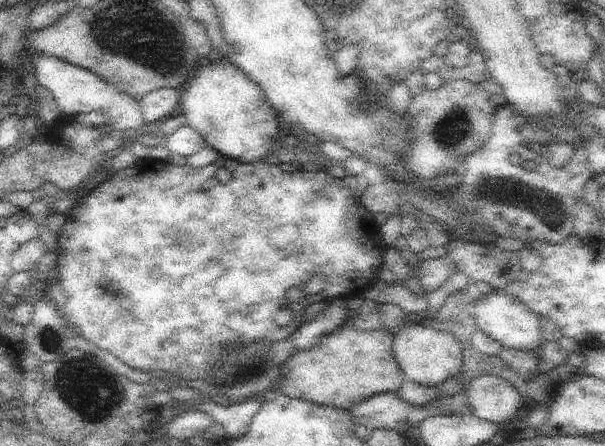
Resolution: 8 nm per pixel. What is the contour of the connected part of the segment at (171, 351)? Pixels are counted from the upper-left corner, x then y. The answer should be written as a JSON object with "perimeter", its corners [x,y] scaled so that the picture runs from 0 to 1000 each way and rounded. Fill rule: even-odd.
{"perimeter":[[[364,348],[364,350],[362,350],[362,354],[359,354],[359,359],[355,359],[355,363],[349,363],[349,368],[345,368],[345,370],[344,370],[344,372],[339,372],[339,374],[336,374],[336,377],[327,377],[327,374],[316,374],[316,372],[314,372],[314,370],[312,370],[312,368],[311,368],[311,365],[307,365],[307,368],[306,368],[306,370],[304,370],[304,372],[286,372],[286,368],[283,368],[283,363],[281,363],[281,361],[279,361],[279,363],[268,363],[268,361],[260,361],[260,359],[250,359],[250,354],[240,354],[240,359],[236,359],[236,357],[228,357],[228,359],[226,359],[226,361],[225,361],[225,363],[223,363],[223,368],[220,368],[220,372],[217,372],[217,374],[215,374],[215,377],[210,377],[210,379],[208,379],[208,381],[200,381],[200,383],[197,383],[197,386],[193,386],[193,388],[190,388],[190,390],[183,390],[183,399],[180,399],[180,404],[174,404],[174,408],[169,408],[169,410],[167,410],[167,415],[165,415],[165,417],[160,417],[160,422],[155,422],[155,424],[154,424],[154,426],[150,426],[150,430],[144,430],[144,433],[140,433],[140,435],[139,435],[139,437],[137,437],[137,439],[136,439],[136,442],[134,442],[134,444],[131,444],[131,446],[129,446],[129,451],[127,451],[127,457],[126,457],[126,460],[124,460],[124,462],[122,462],[122,464],[121,464],[121,466],[119,466],[119,469],[117,469],[117,471],[116,471],[116,473],[114,473],[114,475],[112,475],[112,478],[111,478],[111,480],[107,480],[107,504],[106,504],[106,507],[104,507],[104,509],[102,509],[102,513],[101,513],[101,516],[99,516],[99,518],[98,518],[98,520],[96,520],[96,538],[94,538],[94,554],[93,554],[93,558],[91,558],[91,565],[93,565],[93,603],[94,603],[94,608],[96,608],[96,610],[98,610],[98,614],[96,614],[96,623],[94,623],[94,628],[98,628],[98,630],[99,630],[99,632],[101,632],[101,641],[104,641],[104,650],[107,650],[107,664],[111,664],[111,682],[107,682],[107,686],[104,686],[104,697],[102,697],[102,700],[101,700],[101,704],[102,704],[102,706],[104,706],[104,711],[106,711],[106,713],[107,713],[107,717],[109,717],[109,720],[111,720],[111,724],[112,724],[112,729],[114,729],[114,733],[116,733],[116,738],[117,738],[117,735],[121,735],[121,738],[122,738],[122,740],[124,740],[124,742],[126,742],[126,744],[129,744],[129,747],[134,747],[134,749],[136,749],[136,753],[137,753],[137,756],[139,756],[139,758],[140,758],[140,760],[142,760],[142,762],[147,762],[147,765],[149,765],[149,767],[150,767],[150,769],[154,769],[154,771],[157,771],[157,774],[159,774],[159,776],[164,776],[164,780],[167,780],[167,783],[169,783],[169,785],[174,785],[174,787],[175,787],[175,789],[180,789],[180,791],[182,791],[182,794],[187,794],[187,796],[188,796],[188,800],[192,800],[192,803],[197,803],[197,807],[200,807],[200,812],[203,812],[203,814],[205,814],[205,816],[210,816],[210,821],[213,821],[213,823],[215,823],[215,825],[223,825],[223,827],[228,827],[228,830],[236,830],[236,832],[238,832],[238,834],[246,834],[246,836],[250,836],[250,834],[264,834],[264,836],[266,836],[266,839],[268,839],[268,841],[273,841],[273,843],[279,843],[279,845],[281,845],[281,848],[291,848],[291,850],[293,850],[293,852],[316,852],[316,854],[322,854],[322,852],[324,852],[324,850],[331,850],[331,852],[340,852],[340,850],[342,850],[342,843],[344,843],[344,841],[345,841],[345,834],[349,834],[349,825],[352,825],[352,821],[355,821],[355,816],[359,816],[359,812],[362,812],[362,807],[365,807],[365,798],[367,798],[367,796],[369,796],[369,780],[375,780],[375,785],[382,785],[382,780],[388,780],[388,783],[392,783],[392,780],[395,780],[395,776],[397,776],[397,774],[398,774],[398,771],[402,771],[402,776],[408,776],[408,771],[415,771],[415,767],[425,767],[425,762],[440,762],[440,760],[443,760],[443,762],[448,762],[448,765],[450,765],[450,767],[456,767],[456,765],[471,765],[471,762],[473,762],[473,760],[474,760],[474,758],[476,758],[476,756],[478,756],[478,753],[481,753],[481,749],[484,749],[484,747],[488,747],[488,744],[489,744],[489,742],[491,742],[491,740],[493,740],[493,738],[494,738],[494,731],[498,731],[498,726],[499,726],[499,724],[501,724],[501,706],[502,706],[502,702],[504,702],[504,695],[506,695],[506,693],[507,693],[507,691],[509,691],[509,688],[511,688],[511,686],[512,686],[512,684],[514,684],[514,682],[519,682],[519,679],[524,679],[524,677],[532,677],[532,675],[537,675],[537,673],[550,673],[550,668],[572,668],[572,670],[574,670],[574,673],[577,673],[577,670],[580,670],[580,668],[587,668],[587,666],[602,666],[602,659],[603,659],[603,657],[605,657],[605,655],[607,655],[607,650],[610,650],[610,646],[613,646],[613,641],[617,641],[617,632],[620,632],[620,623],[623,623],[623,621],[626,621],[626,601],[630,601],[630,592],[633,592],[633,578],[635,578],[635,570],[636,570],[636,565],[638,565],[638,561],[640,561],[640,554],[638,554],[638,547],[636,547],[636,543],[635,543],[635,540],[633,540],[633,534],[631,534],[631,531],[630,531],[630,520],[628,520],[628,511],[630,511],[630,504],[628,504],[628,498],[630,498],[630,491],[628,491],[628,489],[626,489],[626,487],[625,487],[625,484],[617,484],[617,482],[615,482],[615,480],[613,480],[613,478],[612,478],[612,475],[610,475],[610,473],[607,473],[607,471],[605,471],[605,469],[603,469],[603,466],[602,466],[602,462],[600,462],[600,457],[598,457],[598,455],[597,455],[597,453],[595,453],[595,448],[593,448],[593,446],[592,446],[592,444],[590,444],[590,442],[587,442],[587,439],[583,439],[583,435],[580,435],[580,428],[579,428],[579,422],[577,422],[577,417],[575,417],[575,415],[574,415],[574,413],[570,413],[570,408],[569,408],[569,404],[562,404],[562,401],[560,401],[560,399],[552,399],[552,397],[550,397],[550,395],[549,395],[549,392],[547,392],[547,390],[545,390],[545,388],[544,388],[544,386],[542,386],[542,383],[540,383],[540,381],[539,381],[539,379],[537,379],[537,377],[532,377],[532,379],[531,379],[531,381],[526,381],[526,383],[524,383],[524,386],[507,386],[507,383],[506,383],[506,381],[504,381],[504,379],[502,379],[502,377],[499,377],[499,379],[494,379],[494,381],[489,381],[489,383],[488,383],[488,386],[471,386],[471,381],[464,381],[464,377],[463,377],[463,372],[456,372],[456,370],[451,370],[451,368],[443,368],[443,363],[436,363],[436,361],[430,361],[430,363],[418,363],[418,368],[410,368],[410,365],[405,365],[405,363],[392,363],[392,359],[385,359],[385,354],[372,354],[372,352],[369,352],[369,350],[367,350],[367,348]],[[367,374],[372,374],[372,377],[374,377],[374,381],[375,381],[375,383],[379,383],[379,386],[382,386],[382,388],[383,388],[383,399],[382,399],[382,408],[379,408],[379,410],[375,410],[375,413],[365,413],[365,408],[362,408],[362,404],[359,404],[359,381],[362,381],[362,379],[364,379],[364,377],[367,377]],[[524,614],[534,614],[534,617],[537,617],[537,619],[539,619],[539,623],[540,623],[540,637],[539,637],[539,641],[537,641],[537,646],[534,646],[534,650],[531,650],[531,655],[527,655],[527,659],[524,659],[524,661],[514,661],[514,659],[507,659],[507,657],[506,657],[506,655],[501,655],[501,664],[499,664],[499,666],[498,666],[498,670],[496,670],[496,673],[494,673],[494,677],[493,677],[493,679],[491,679],[491,682],[489,682],[489,679],[484,679],[484,677],[481,677],[481,682],[488,682],[488,686],[471,686],[471,682],[474,682],[474,668],[471,668],[471,659],[474,659],[474,650],[478,650],[478,646],[484,646],[484,641],[498,641],[498,646],[504,646],[504,643],[507,643],[507,639],[509,639],[509,637],[511,637],[511,632],[514,632],[514,628],[517,628],[517,621],[519,621],[519,619],[522,619],[522,617],[524,617]],[[464,691],[478,691],[478,695],[481,695],[481,700],[484,700],[484,726],[481,726],[481,729],[478,729],[478,731],[476,731],[476,733],[471,733],[471,731],[458,731],[458,722],[455,722],[455,700],[458,700],[458,695],[464,695]]]}

